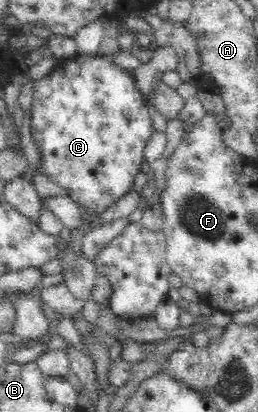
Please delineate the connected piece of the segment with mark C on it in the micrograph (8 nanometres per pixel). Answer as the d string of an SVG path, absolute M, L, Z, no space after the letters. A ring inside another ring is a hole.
M77 53L71 58L56 60L54 68L33 83L30 107L30 133L42 145L42 168L48 179L68 190L83 210L100 215L133 189L133 179L143 163L146 143L153 131L147 110L147 97L141 94L130 72L103 55Z

